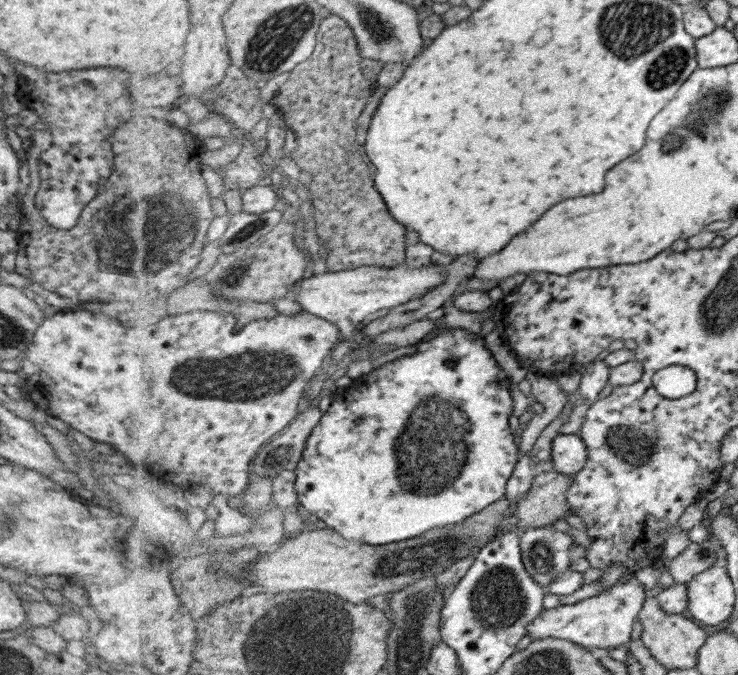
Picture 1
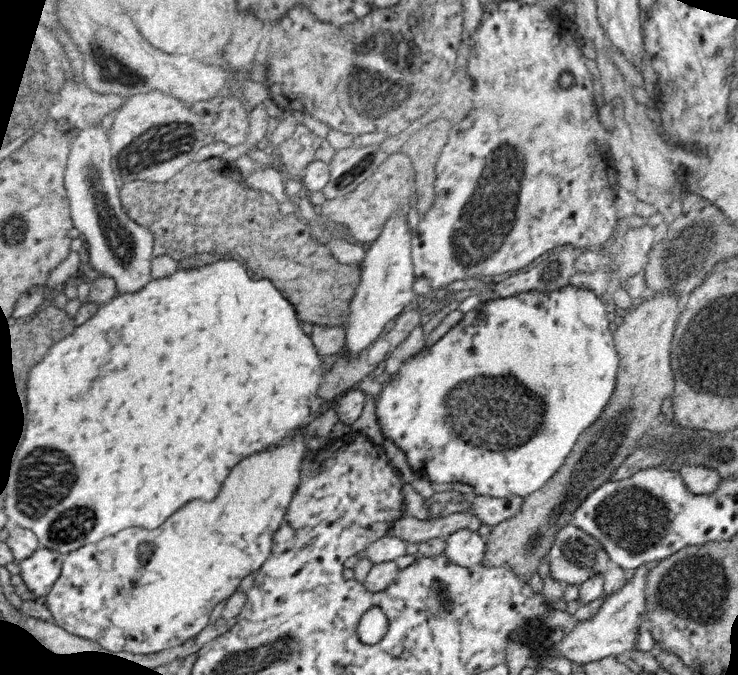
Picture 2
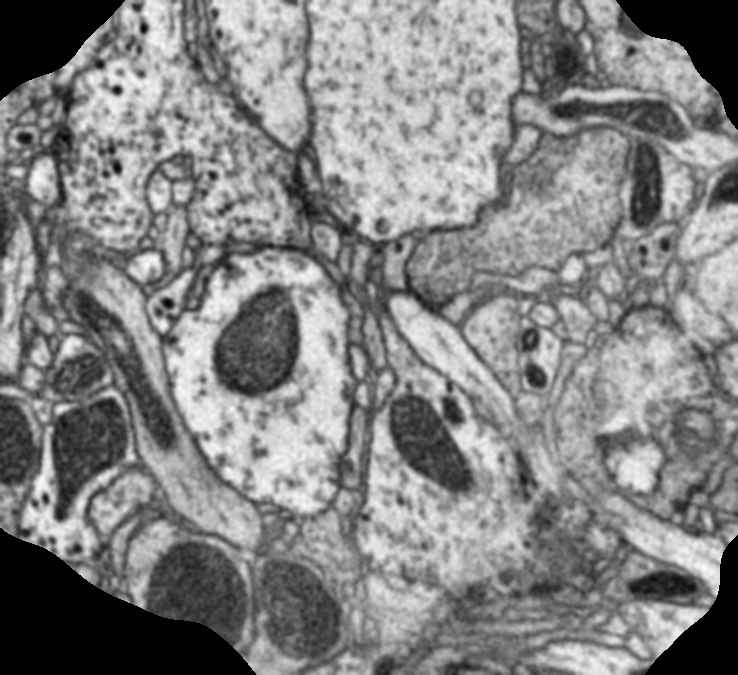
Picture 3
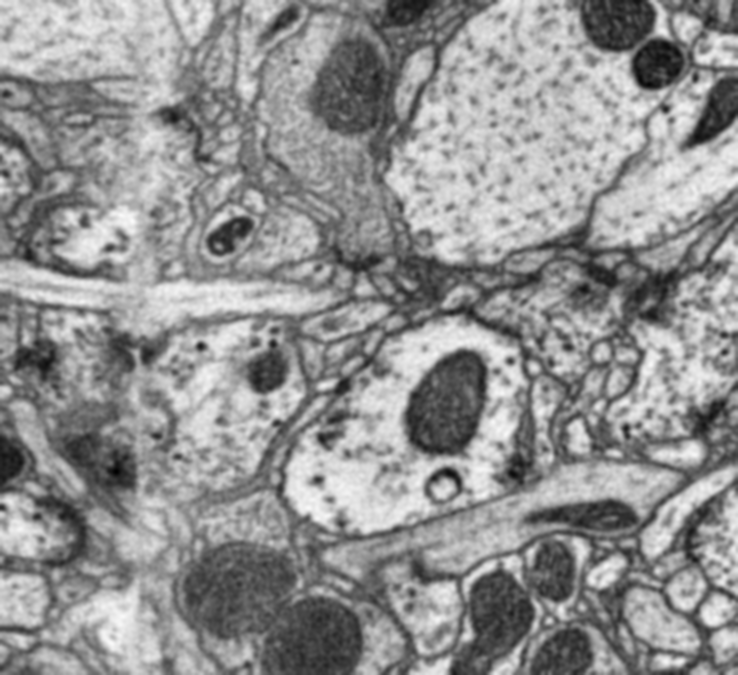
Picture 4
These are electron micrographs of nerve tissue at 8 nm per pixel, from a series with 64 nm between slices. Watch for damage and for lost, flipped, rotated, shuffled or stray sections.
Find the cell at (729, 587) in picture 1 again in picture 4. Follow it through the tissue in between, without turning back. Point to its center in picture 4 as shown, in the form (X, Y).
(718, 610)

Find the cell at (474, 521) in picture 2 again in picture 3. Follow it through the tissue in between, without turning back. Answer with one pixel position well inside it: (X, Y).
(172, 238)

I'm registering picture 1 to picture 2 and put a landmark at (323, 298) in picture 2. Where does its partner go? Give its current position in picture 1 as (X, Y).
(375, 241)

